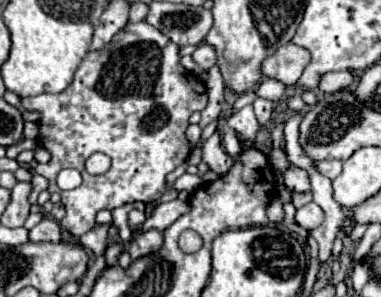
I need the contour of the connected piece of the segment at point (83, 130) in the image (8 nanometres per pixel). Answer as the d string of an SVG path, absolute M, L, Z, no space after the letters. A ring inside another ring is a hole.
M128 22L128 24L108 42L108 46L104 46L104 48L100 48L100 50L88 52L88 56L84 58L84 62L78 66L72 84L70 84L64 92L60 92L60 94L38 94L38 96L30 96L30 98L22 98L22 106L24 106L26 110L36 110L36 112L42 114L42 118L40 118L40 122L38 122L38 130L40 130L40 134L38 134L38 144L42 144L42 146L52 154L52 158L50 158L48 164L38 164L34 172L40 174L40 176L44 176L44 178L48 180L48 184L50 184L48 190L50 190L50 192L60 192L60 196L62 196L62 204L66 206L66 216L60 220L60 226L62 226L64 230L68 230L72 236L80 238L82 234L86 234L88 230L94 228L94 216L96 216L96 212L100 212L102 208L114 210L114 208L124 206L124 204L128 204L128 202L144 202L144 204L148 204L148 202L160 198L168 188L174 188L174 190L188 190L188 192L196 190L196 188L202 184L200 176L190 176L190 174L180 176L180 180L174 182L172 186L168 186L166 176L168 176L174 168L178 168L178 166L188 158L188 154L190 154L190 142L188 142L186 136L184 136L184 132L186 132L186 128L188 128L188 118L190 118L190 114L196 112L196 110L202 112L202 110L206 108L206 104L208 104L206 84L204 84L198 76L194 78L194 74L188 72L188 70L180 64L180 46L174 44L174 42L170 42L170 38L166 38L160 30L156 30L156 28L150 26L148 22L136 22L136 24L134 24L134 22ZM94 152L102 152L102 154L108 154L108 156L112 158L110 170L108 170L106 174L102 174L102 176L90 176L90 174L84 170L84 162L86 162ZM64 168L76 168L76 170L80 170L80 174L82 174L84 180L82 180L82 184L80 184L76 190L60 190L60 188L56 186L56 176L58 176L58 172L64 170Z

